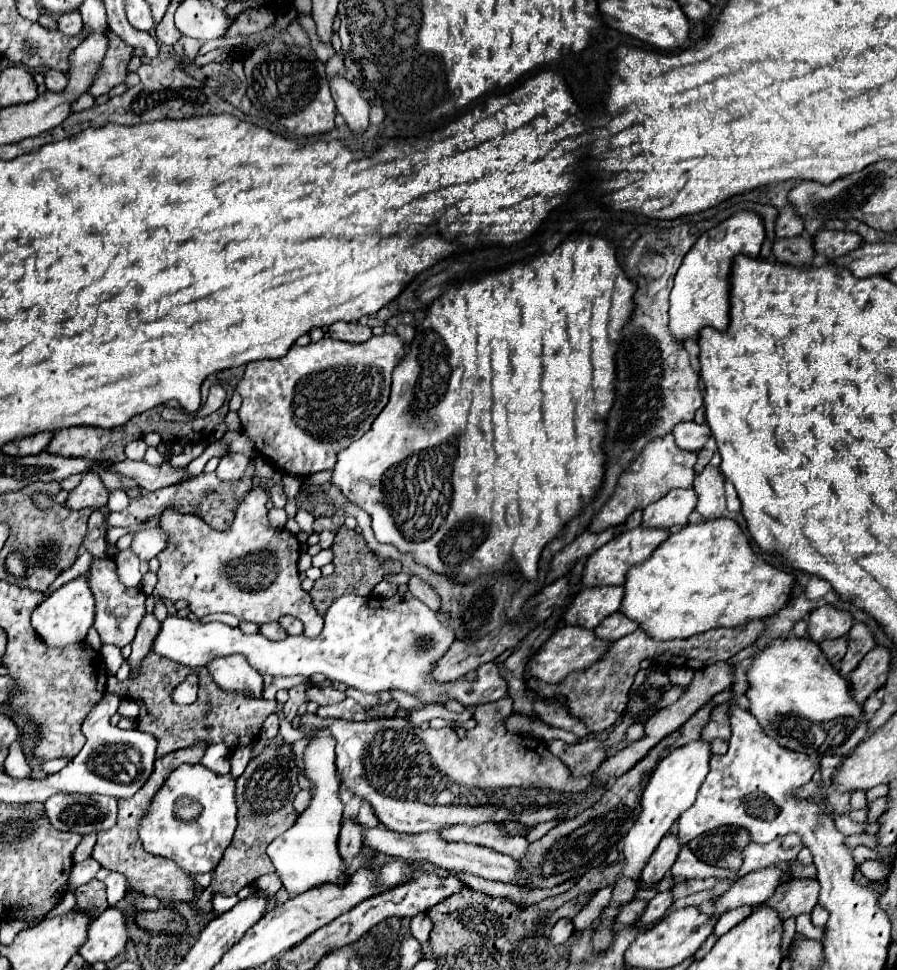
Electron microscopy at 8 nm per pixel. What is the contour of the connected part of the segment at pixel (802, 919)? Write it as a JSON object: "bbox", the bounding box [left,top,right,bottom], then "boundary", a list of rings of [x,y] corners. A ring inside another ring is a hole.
{"bbox":[796,914,826,942],"boundary":[[[802,914],[796,918],[796,932],[810,938],[810,940],[818,940],[822,942],[824,940],[824,934],[826,934],[826,928],[818,928],[810,922],[810,916],[808,914]]]}

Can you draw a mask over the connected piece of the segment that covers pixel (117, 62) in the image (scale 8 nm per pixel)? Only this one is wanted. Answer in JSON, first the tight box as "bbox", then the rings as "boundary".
{"bbox":[88,32,134,98],"boundary":[[[110,32],[108,36],[110,36],[110,48],[104,58],[104,66],[102,66],[100,74],[96,76],[96,82],[88,90],[94,98],[98,98],[100,94],[108,94],[114,86],[118,86],[126,80],[126,74],[128,74],[126,66],[134,52],[130,46],[124,46],[124,42],[120,42],[116,38],[116,34]]]}

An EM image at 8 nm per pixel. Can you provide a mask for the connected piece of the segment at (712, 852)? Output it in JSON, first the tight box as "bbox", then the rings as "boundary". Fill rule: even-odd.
{"bbox":[688,826,750,870],"boundary":[[[720,826],[696,836],[688,846],[706,864],[738,870],[742,852],[750,844],[750,832],[740,826]]]}

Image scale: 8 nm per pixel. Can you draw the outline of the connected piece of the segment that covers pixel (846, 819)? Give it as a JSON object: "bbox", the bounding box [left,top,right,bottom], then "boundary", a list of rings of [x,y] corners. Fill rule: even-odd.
{"bbox":[836,814,868,836],"boundary":[[[842,814],[842,816],[836,818],[836,828],[838,828],[842,834],[846,834],[846,836],[856,834],[856,832],[864,832],[864,830],[866,830],[866,824],[868,824],[868,822],[862,822],[862,824],[854,822],[848,814]]]}

